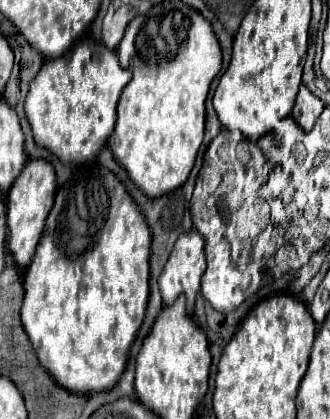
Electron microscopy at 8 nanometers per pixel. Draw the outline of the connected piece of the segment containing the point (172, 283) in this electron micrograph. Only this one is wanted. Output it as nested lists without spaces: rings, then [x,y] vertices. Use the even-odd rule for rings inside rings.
[[[191,229],[177,239],[159,275],[163,303],[171,305],[181,293],[195,297],[201,289],[203,271],[205,271],[205,243],[199,231]]]

